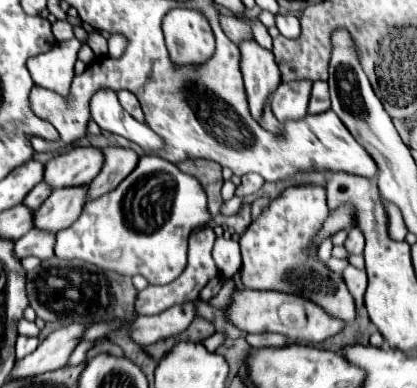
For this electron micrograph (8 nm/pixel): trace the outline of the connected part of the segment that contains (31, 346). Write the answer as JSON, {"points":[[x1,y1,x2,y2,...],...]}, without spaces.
{"points":[[19,335,19,337,17,337,17,359,23,359,25,355,33,353,37,345,39,345,39,339,37,339,37,337]]}

